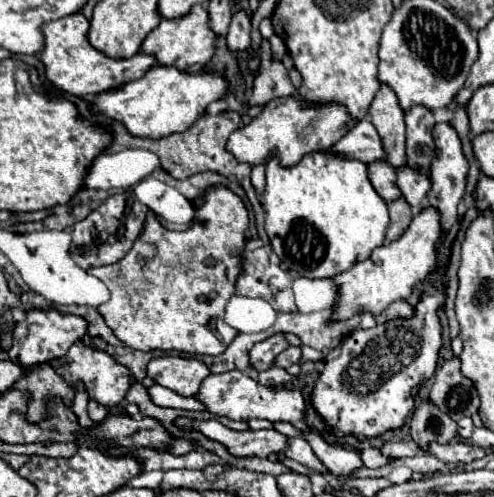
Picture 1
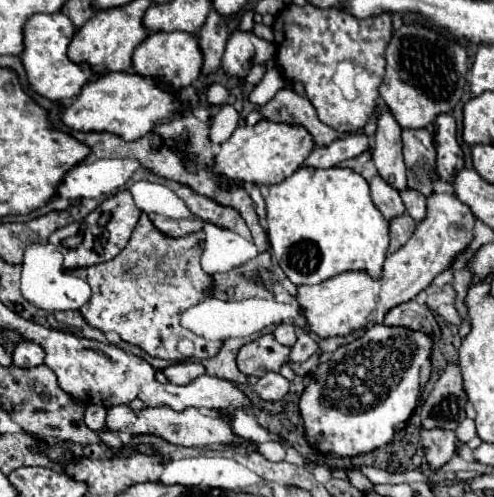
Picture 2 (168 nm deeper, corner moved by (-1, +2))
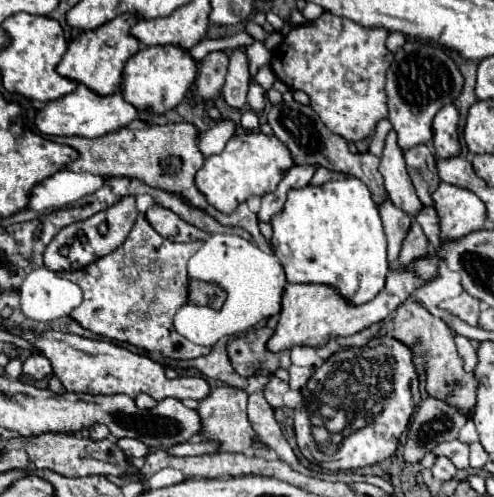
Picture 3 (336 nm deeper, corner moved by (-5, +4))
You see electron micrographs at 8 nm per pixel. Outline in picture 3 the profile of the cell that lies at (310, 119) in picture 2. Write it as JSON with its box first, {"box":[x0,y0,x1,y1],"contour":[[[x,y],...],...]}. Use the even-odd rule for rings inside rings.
{"box":[268,101,386,205],"contour":[[[296,101],[272,105],[268,111],[268,123],[270,123],[274,135],[288,147],[294,165],[318,165],[318,167],[324,167],[328,171],[338,171],[342,175],[356,177],[370,189],[376,205],[382,205],[386,201],[384,179],[378,171],[380,157],[376,157],[372,153],[356,153],[356,155],[350,153],[348,143],[342,141],[342,137],[330,133],[330,129],[326,129],[326,125],[312,111],[312,107],[304,107]]]}

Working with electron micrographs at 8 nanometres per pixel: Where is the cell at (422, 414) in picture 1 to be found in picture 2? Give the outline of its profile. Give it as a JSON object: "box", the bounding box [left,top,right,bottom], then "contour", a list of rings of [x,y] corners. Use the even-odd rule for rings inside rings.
{"box":[420,429,456,469],"contour":[[[420,429],[420,445],[432,469],[442,467],[456,451],[456,435],[450,429]]]}

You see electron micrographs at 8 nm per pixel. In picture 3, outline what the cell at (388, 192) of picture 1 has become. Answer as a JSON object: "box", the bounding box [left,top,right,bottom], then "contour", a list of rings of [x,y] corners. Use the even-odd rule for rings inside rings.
{"box":[380,199,412,265],"contour":[[[386,199],[380,205],[380,217],[384,223],[384,233],[388,237],[388,263],[392,265],[398,259],[402,241],[412,225],[412,219],[406,217],[406,213],[402,213],[402,209],[394,207],[390,199]]]}

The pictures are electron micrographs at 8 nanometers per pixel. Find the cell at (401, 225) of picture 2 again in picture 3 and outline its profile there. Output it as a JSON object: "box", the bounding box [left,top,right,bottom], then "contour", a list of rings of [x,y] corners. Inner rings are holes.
{"box":[400,223,430,267],"contour":[[[412,223],[410,233],[406,235],[404,243],[402,243],[402,251],[400,251],[400,267],[408,267],[412,265],[416,259],[422,259],[430,253],[430,243],[422,231],[422,227],[418,223]]]}

